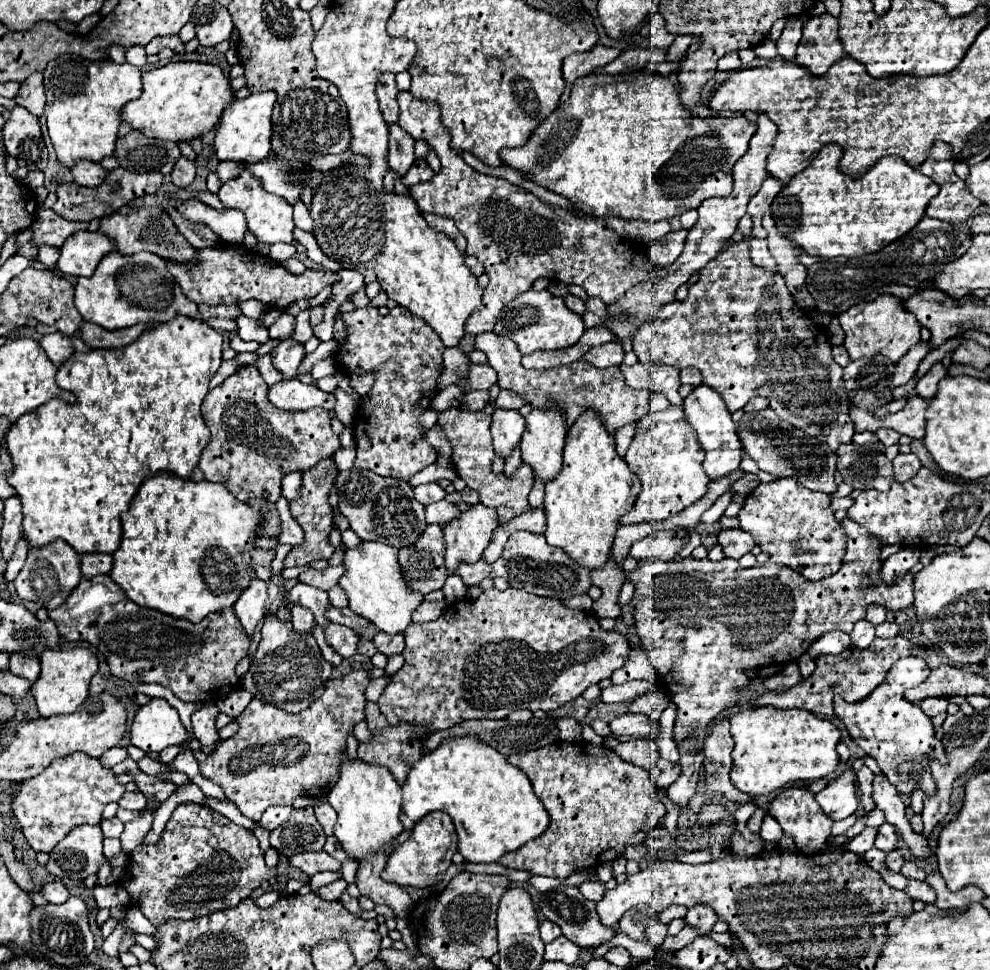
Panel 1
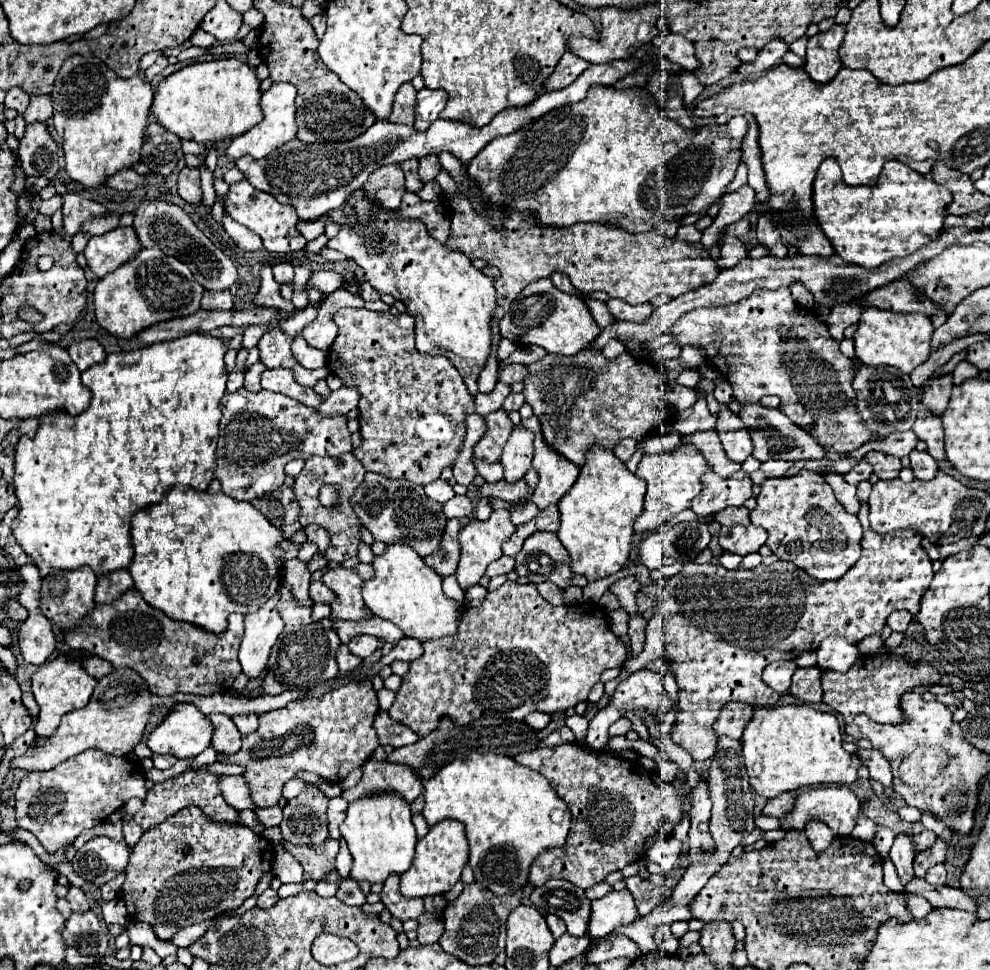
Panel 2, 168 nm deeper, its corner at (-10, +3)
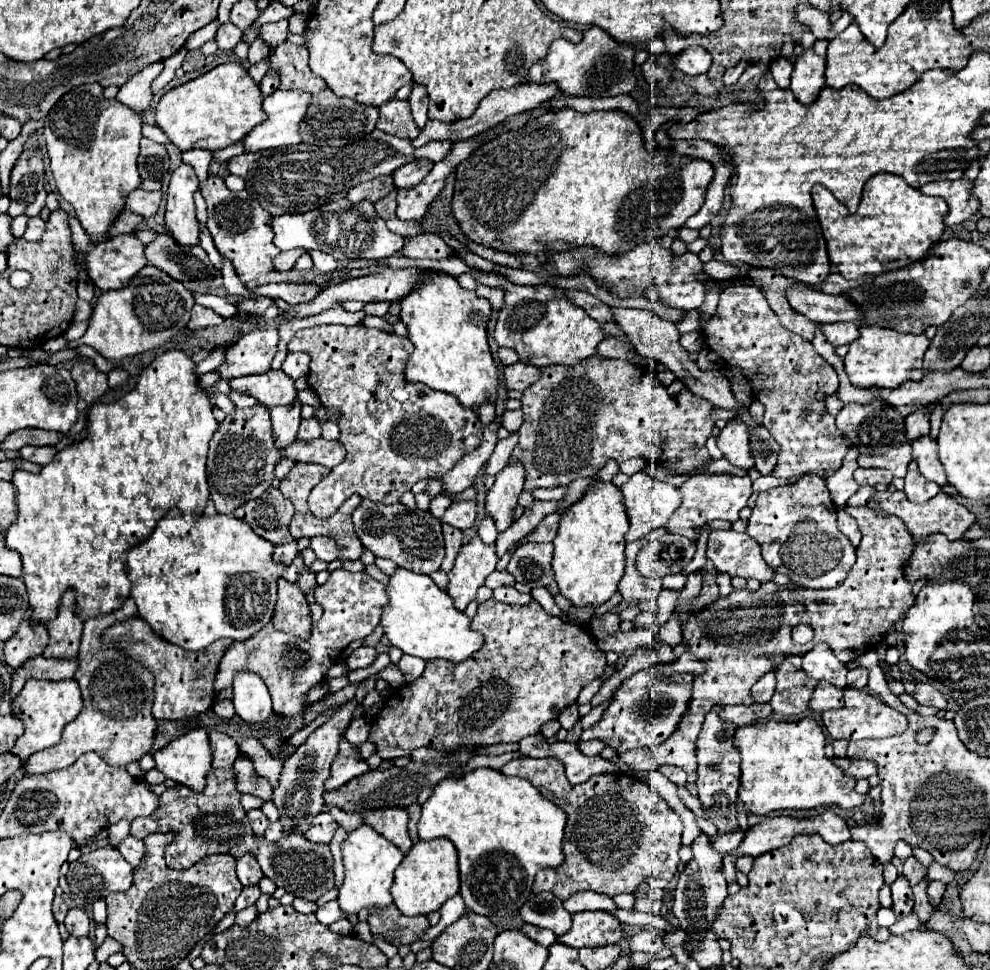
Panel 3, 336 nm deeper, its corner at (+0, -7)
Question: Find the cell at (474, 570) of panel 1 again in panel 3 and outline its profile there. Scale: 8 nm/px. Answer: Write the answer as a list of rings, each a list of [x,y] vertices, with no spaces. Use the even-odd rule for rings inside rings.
[[[506,570],[504,572],[492,572],[490,576],[488,576],[488,580],[486,580],[486,586],[488,588],[500,588],[500,586],[514,586],[516,584],[516,580],[514,580],[514,576],[512,574],[508,574]]]

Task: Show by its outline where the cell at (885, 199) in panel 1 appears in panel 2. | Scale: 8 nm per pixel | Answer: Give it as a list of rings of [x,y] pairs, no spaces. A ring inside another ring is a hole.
[[[826,158],[820,164],[816,180],[814,180],[812,202],[814,202],[814,218],[818,220],[820,230],[830,240],[834,252],[844,262],[860,264],[866,268],[876,268],[892,258],[908,256],[908,254],[916,252],[920,246],[924,246],[926,242],[934,240],[942,230],[942,222],[946,218],[946,206],[952,202],[952,194],[944,186],[918,174],[916,170],[908,168],[900,160],[888,160],[884,164],[884,170],[882,170],[876,186],[848,186],[842,180],[836,158]]]

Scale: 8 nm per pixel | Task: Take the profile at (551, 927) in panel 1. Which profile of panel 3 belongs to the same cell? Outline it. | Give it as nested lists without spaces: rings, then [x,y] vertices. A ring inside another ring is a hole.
[[[522,924],[520,932],[526,934],[528,938],[532,938],[534,942],[542,944],[542,946],[552,946],[556,942],[556,936],[554,936],[552,930],[542,930],[542,928],[536,928],[532,924]]]

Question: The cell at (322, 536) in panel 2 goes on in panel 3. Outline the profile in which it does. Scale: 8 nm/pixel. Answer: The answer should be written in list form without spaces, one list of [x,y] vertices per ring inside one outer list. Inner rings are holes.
[[[316,536],[316,538],[312,538],[312,544],[310,544],[310,548],[316,552],[316,558],[324,560],[324,562],[332,562],[340,556],[336,546],[338,546],[336,540],[332,540],[328,536]]]

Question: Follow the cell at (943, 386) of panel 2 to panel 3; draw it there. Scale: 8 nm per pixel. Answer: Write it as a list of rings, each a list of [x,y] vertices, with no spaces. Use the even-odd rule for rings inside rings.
[[[920,408],[920,410],[912,412],[910,416],[906,416],[904,424],[906,424],[906,438],[918,440],[922,436],[928,436],[928,432],[930,432],[930,414],[924,412],[924,408]]]

